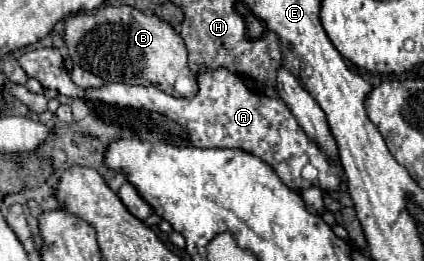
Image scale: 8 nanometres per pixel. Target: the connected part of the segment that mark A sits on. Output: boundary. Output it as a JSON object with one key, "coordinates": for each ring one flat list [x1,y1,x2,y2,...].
{"coordinates":[[57,48,31,50,19,56,21,68,29,78,37,78,43,88,57,90,59,94,71,98,91,98,117,106,147,108,151,112,165,114,167,118,181,124,189,140,199,148,241,148,261,160,265,160,277,176,291,188,301,192,303,188,317,186,325,192,337,190,343,178,339,164,331,164,319,146,307,138,307,134,297,124,291,110,283,104,281,98,269,98,263,94,253,94,239,76,231,74,225,68,199,74,199,92,195,98,175,98,161,92,155,86,133,86,133,84,105,84,97,90,81,90,67,78,67,70,61,64,61,54]]}

